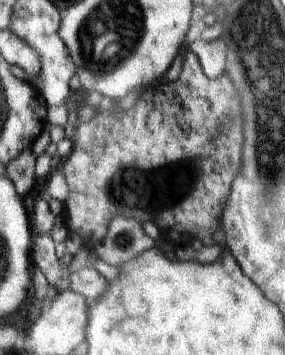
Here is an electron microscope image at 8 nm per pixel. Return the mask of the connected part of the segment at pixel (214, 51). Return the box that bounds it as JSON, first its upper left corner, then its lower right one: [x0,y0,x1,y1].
[188,38,226,79]

